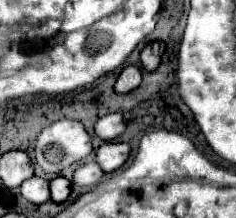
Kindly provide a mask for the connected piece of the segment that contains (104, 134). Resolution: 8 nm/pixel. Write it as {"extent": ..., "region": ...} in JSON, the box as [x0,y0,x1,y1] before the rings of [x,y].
{"extent":[94,113,126,141],"region":[[[108,113],[96,121],[94,133],[102,141],[114,141],[116,137],[120,137],[124,133],[124,127],[126,127],[126,123],[124,123],[122,113]]]}

